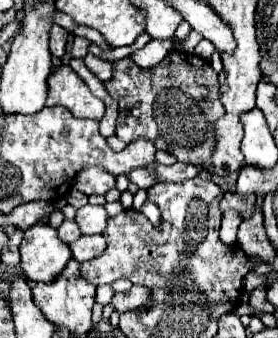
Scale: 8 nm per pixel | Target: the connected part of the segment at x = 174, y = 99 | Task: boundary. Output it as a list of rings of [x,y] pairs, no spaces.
[[[171,50],[157,66],[141,70],[131,58],[123,58],[113,64],[113,78],[105,82],[105,88],[119,104],[117,136],[123,142],[147,138],[155,144],[157,150],[173,154],[177,162],[195,164],[205,172],[213,172],[211,152],[215,152],[215,120],[223,118],[225,110],[219,100],[219,74],[209,66],[207,60],[197,58],[195,54]]]

